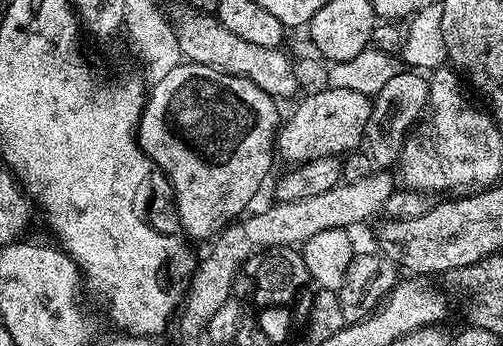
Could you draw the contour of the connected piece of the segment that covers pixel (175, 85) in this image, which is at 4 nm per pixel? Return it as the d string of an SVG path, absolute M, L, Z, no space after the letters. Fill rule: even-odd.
M181 62L178 66L174 66L174 70L170 70L170 74L162 78L162 82L151 85L150 91L152 93L147 93L144 112L140 115L138 139L146 155L156 163L156 167L164 171L164 175L172 183L176 210L180 214L180 223L185 233L192 238L197 236L200 240L206 239L207 236L215 237L217 233L227 228L229 224L239 221L249 211L248 203L259 194L260 187L263 186L264 179L272 168L272 156L274 160L274 153L278 148L278 133L282 127L282 115L280 116L279 110L276 109L277 101L270 94L266 94L266 90L247 80L245 76L226 74L217 68L209 68L206 64L191 62Z

